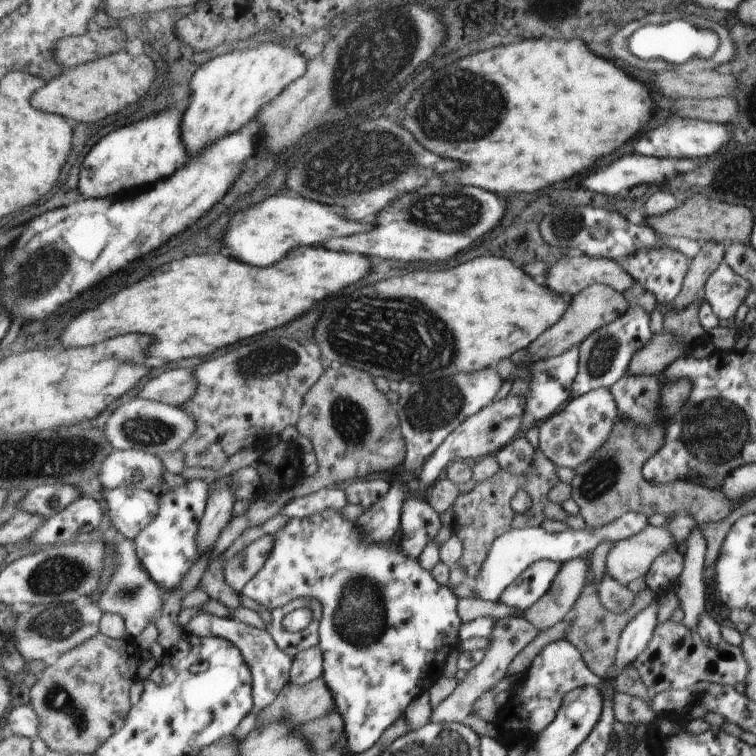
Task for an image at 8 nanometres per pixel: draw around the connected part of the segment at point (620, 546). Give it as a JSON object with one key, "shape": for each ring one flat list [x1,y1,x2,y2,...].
{"shape":[[646,525,638,534,616,541,606,561,606,572,615,581,628,586,629,582,644,577,654,559,676,546,674,535,666,526]]}

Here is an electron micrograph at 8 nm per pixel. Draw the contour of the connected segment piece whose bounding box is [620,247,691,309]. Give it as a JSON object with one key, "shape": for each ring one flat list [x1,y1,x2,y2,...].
{"shape":[[644,249,627,256,620,266,634,282,651,292,657,305,668,308,681,291,691,261,678,249]]}

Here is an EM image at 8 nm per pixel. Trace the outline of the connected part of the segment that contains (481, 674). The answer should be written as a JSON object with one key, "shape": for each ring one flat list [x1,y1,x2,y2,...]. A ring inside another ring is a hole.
{"shape":[[504,617,494,621,490,636,489,647,485,650,482,660,466,673,463,680,457,682,454,692,446,697,435,709,432,710,430,721,432,723,455,722,468,725,480,738,499,738,500,729,495,723,488,720,480,720,472,708,472,705,483,692,492,689,502,678,512,662,512,659,529,643,536,638,540,631,533,627,522,617]]}

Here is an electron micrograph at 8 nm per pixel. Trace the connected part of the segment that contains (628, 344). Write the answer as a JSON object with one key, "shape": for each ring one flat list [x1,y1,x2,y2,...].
{"shape":[[629,306,622,316,608,326,603,326,599,331,594,331,579,344,579,369,569,388,573,399,600,387,610,389,628,373,634,353,644,348,653,337,650,332,649,316,643,308]]}

